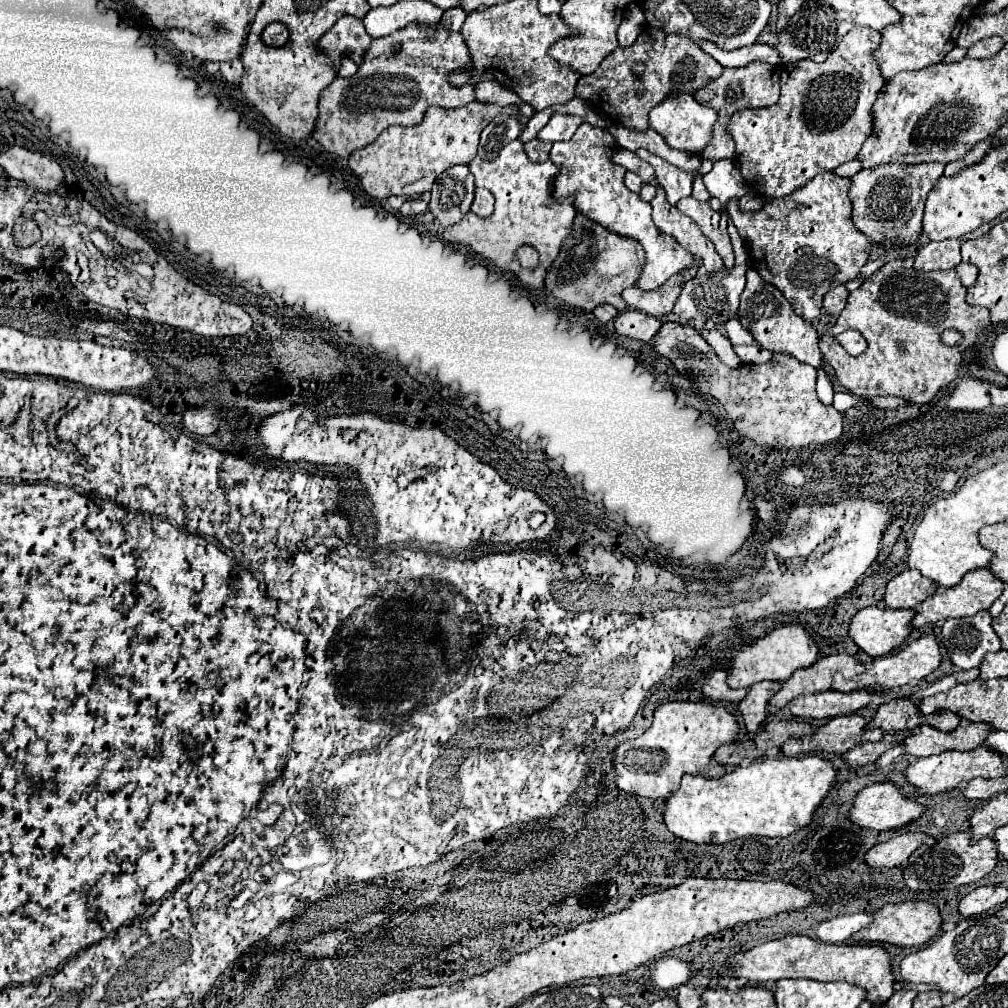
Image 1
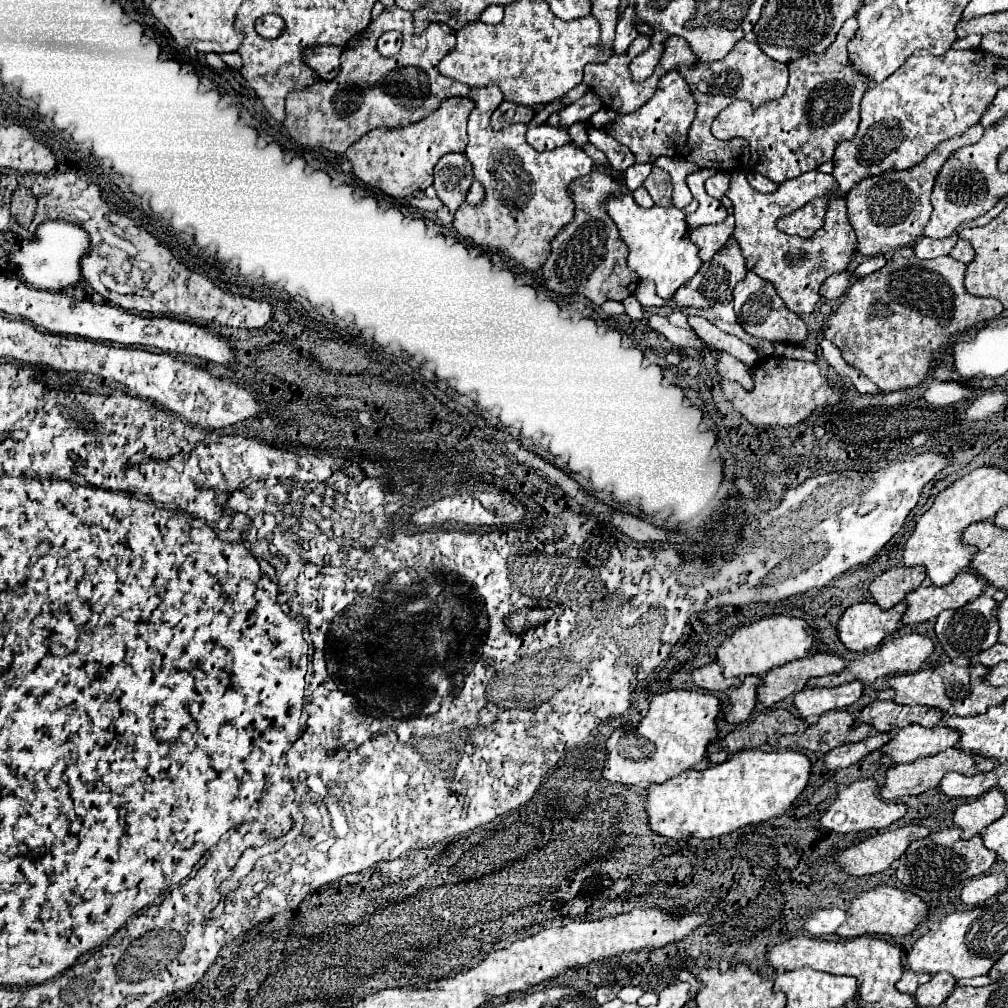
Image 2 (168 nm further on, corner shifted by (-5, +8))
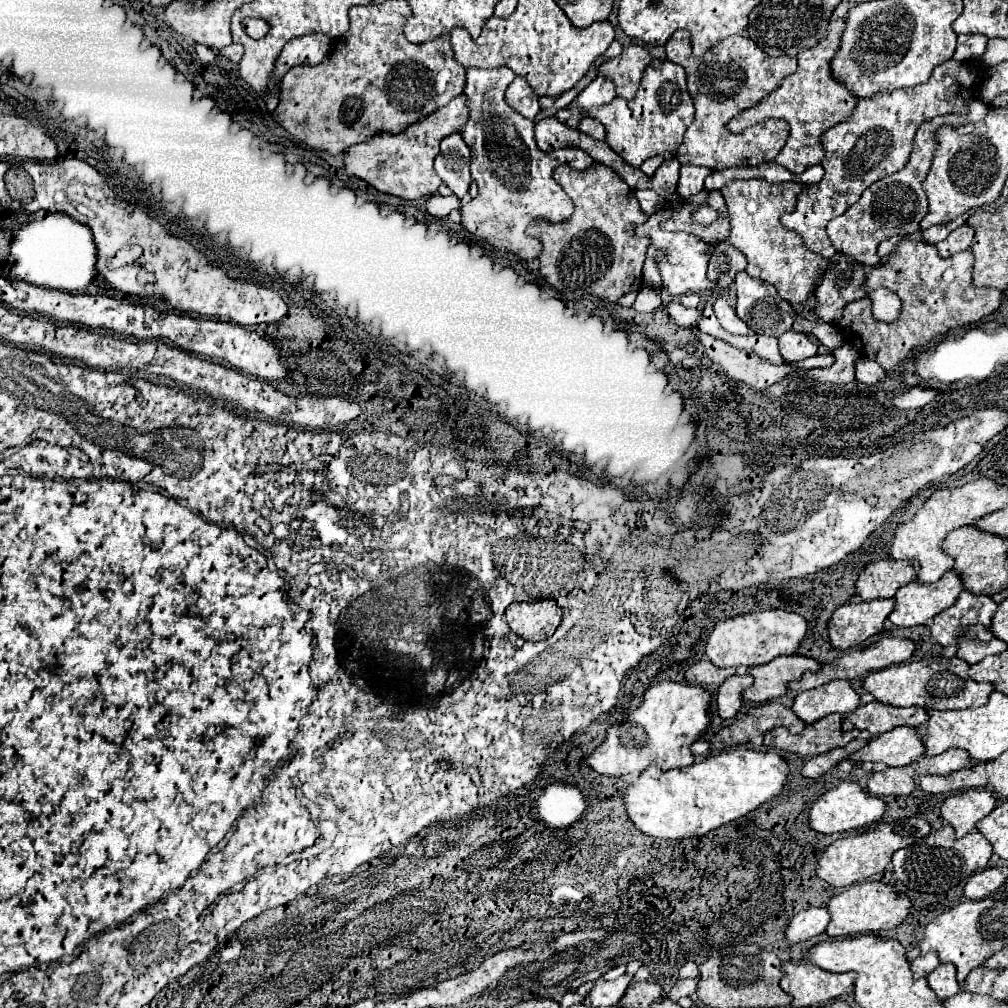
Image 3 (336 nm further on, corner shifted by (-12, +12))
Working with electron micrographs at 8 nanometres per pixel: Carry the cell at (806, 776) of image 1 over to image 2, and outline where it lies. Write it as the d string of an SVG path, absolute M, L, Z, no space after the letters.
M742 750L732 754L724 764L714 764L706 770L686 770L664 784L650 784L646 798L648 824L654 832L668 838L720 838L724 834L736 832L748 824L760 824L780 818L804 792L812 776L812 760L798 750L782 752L762 752L762 750Z

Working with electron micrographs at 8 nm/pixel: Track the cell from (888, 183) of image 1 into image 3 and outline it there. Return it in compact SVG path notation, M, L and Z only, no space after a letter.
M973 98L967 102L965 114L951 112L951 114L935 116L935 118L927 120L925 124L921 124L915 138L913 138L913 152L911 152L907 164L899 172L873 182L861 194L857 204L853 204L845 214L841 214L839 218L833 218L827 224L827 236L831 238L837 252L845 252L845 254L853 256L855 260L859 260L861 264L877 266L881 262L881 258L877 256L877 244L881 240L891 238L891 236L905 236L905 234L917 232L919 222L927 214L927 194L923 192L923 180L929 172L931 156L935 154L935 140L933 140L935 128L939 128L943 124L963 126L963 124L981 120L985 114L987 114L987 104L983 104L979 98Z

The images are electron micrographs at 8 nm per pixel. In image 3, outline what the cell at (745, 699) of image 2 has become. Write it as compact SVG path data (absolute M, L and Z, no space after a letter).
M731 676L717 690L717 714L727 720L735 718L739 708L743 706L743 690L751 686L751 676Z

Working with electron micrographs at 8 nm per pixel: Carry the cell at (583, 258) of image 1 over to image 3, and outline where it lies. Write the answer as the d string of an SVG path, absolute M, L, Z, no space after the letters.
M591 164L587 170L559 166L553 170L553 178L573 200L575 212L563 222L551 224L539 218L527 228L527 234L543 244L539 254L541 276L567 298L587 292L595 298L617 302L621 296L637 292L643 286L641 270L651 242L635 234L635 228L649 216L639 208L633 190L603 164Z

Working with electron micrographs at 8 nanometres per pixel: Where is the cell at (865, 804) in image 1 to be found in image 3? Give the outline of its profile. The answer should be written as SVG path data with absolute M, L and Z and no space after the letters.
M841 782L837 788L827 790L819 796L809 810L809 828L819 834L833 834L833 832L847 832L855 828L863 828L865 824L881 820L885 814L885 802L877 796L865 792L857 782Z

